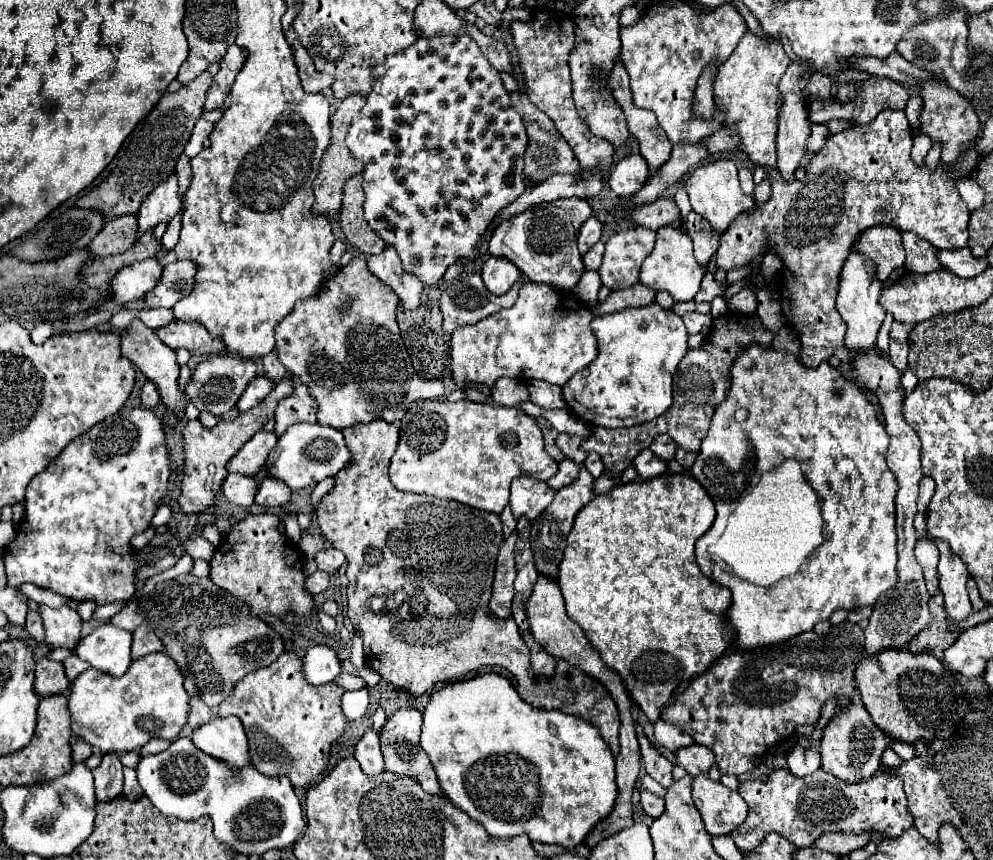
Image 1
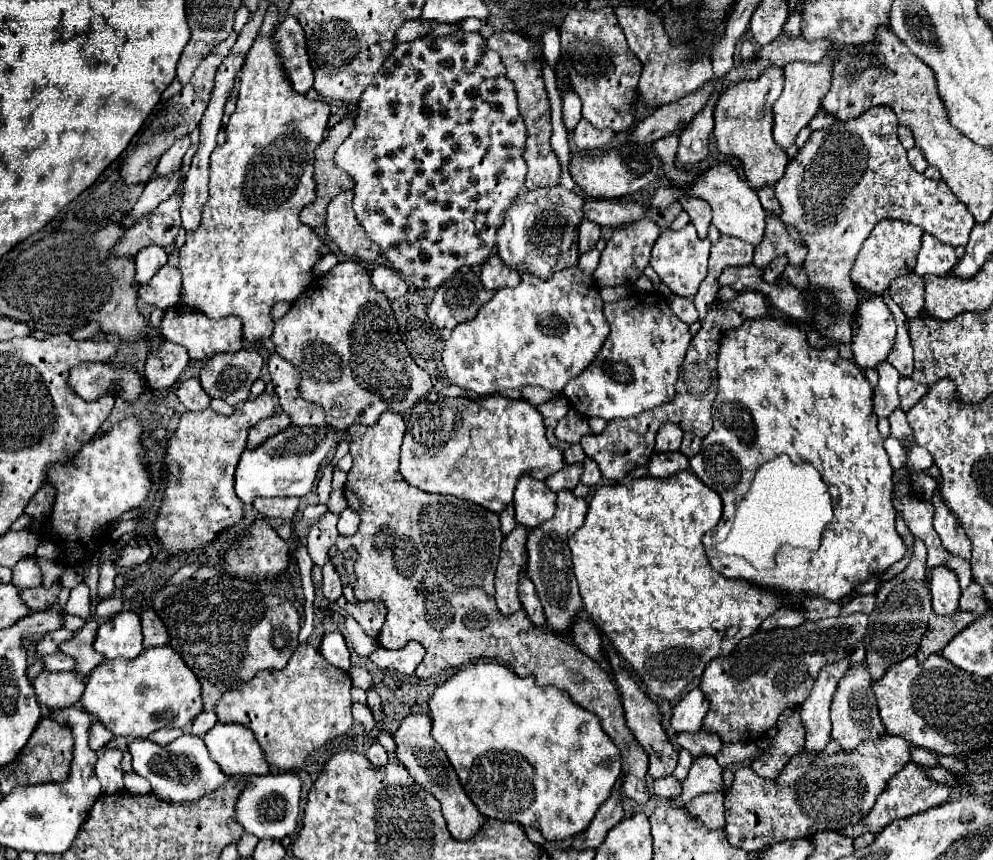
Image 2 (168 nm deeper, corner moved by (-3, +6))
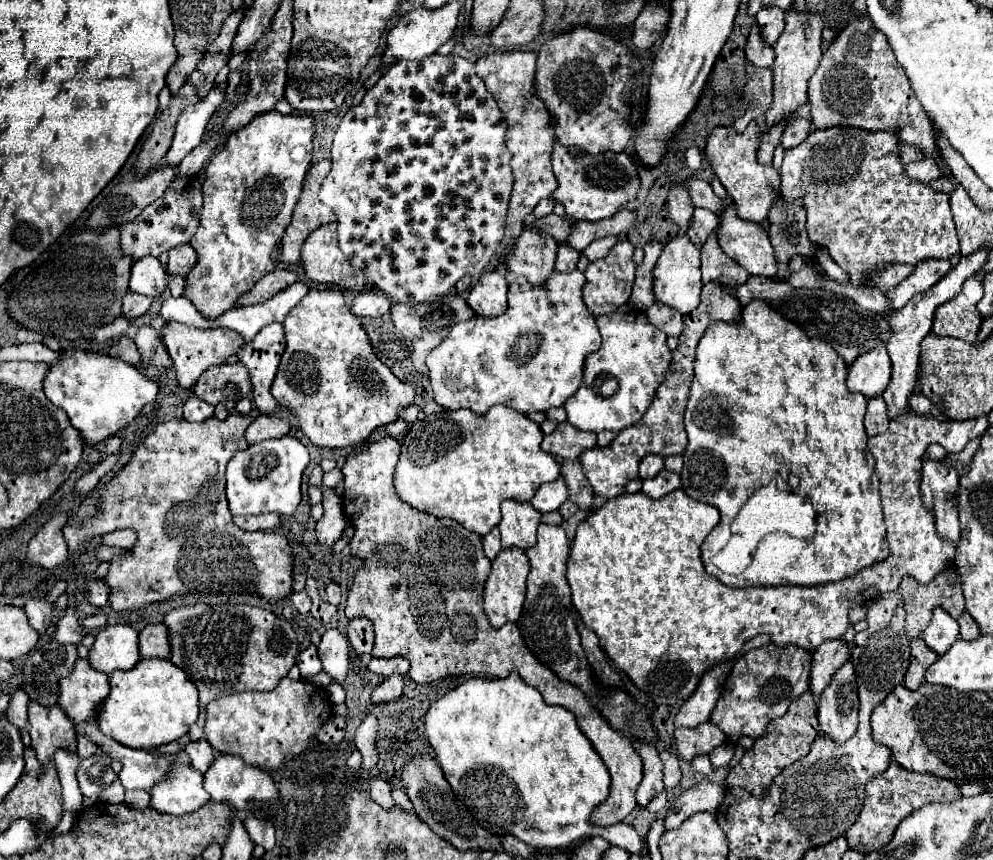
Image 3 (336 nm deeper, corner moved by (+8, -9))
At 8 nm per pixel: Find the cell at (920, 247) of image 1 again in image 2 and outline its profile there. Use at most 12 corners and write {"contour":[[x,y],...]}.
{"contour":[[930,233],[914,273],[946,275],[956,265],[954,247],[942,245]]}

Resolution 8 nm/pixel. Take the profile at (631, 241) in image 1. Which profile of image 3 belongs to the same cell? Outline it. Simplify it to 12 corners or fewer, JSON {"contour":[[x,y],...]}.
{"contour":[[621,240],[585,270],[583,302],[593,316],[629,302],[635,246]]}

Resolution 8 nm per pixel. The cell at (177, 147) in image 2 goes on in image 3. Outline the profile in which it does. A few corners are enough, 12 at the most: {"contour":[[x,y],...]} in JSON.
{"contour":[[211,90],[181,112],[167,164],[203,140],[225,90]]}

